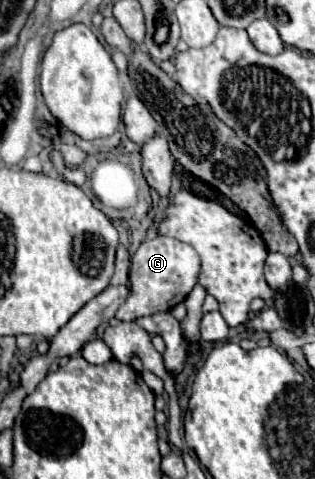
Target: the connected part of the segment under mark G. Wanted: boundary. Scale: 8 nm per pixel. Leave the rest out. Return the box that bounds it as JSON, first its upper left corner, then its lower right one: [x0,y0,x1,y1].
[117,235,201,321]

